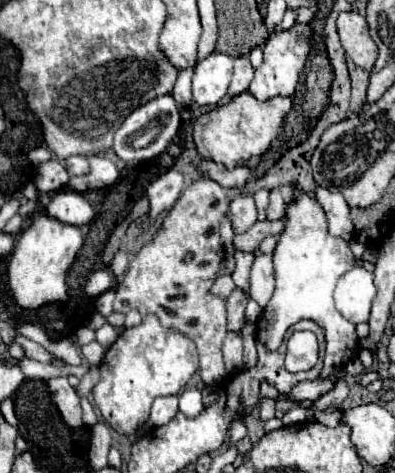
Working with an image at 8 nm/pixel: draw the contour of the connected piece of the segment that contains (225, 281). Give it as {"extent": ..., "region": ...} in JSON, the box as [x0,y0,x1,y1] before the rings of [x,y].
{"extent":[210,275,234,299],"region":[[[222,275],[222,277],[218,277],[218,279],[214,281],[210,293],[226,299],[226,297],[232,293],[232,289],[234,289],[234,281],[232,281],[232,277],[230,277],[230,275]]]}

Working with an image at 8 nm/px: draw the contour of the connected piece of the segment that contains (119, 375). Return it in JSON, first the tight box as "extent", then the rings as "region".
{"extent":[94,315,198,435],"region":[[[146,315],[138,327],[124,329],[116,343],[106,351],[100,381],[94,387],[94,401],[102,417],[122,435],[132,435],[136,427],[150,417],[150,405],[160,395],[178,395],[188,379],[198,371],[198,353],[194,341],[160,323],[156,315]]]}

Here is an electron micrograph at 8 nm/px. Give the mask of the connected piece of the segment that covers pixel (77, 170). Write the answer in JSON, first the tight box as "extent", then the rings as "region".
{"extent":[64,155,90,175],"region":[[[74,155],[74,157],[68,157],[64,161],[66,165],[66,171],[70,175],[86,175],[90,169],[88,169],[88,159],[86,157],[80,157],[80,155]]]}

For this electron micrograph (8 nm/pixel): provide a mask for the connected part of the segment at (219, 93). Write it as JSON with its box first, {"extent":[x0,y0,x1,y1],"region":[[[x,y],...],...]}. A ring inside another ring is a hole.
{"extent":[192,53,232,107],"region":[[[210,53],[198,61],[192,77],[194,101],[202,107],[214,107],[222,101],[232,79],[232,59],[226,53]]]}

